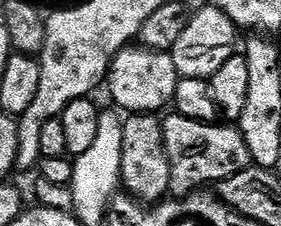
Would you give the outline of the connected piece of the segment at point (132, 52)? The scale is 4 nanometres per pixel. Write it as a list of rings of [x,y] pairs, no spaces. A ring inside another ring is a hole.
[[[143,46],[124,48],[108,67],[106,89],[112,100],[128,114],[160,114],[164,107],[171,105],[181,82],[178,70],[174,70],[171,52],[155,52]]]

